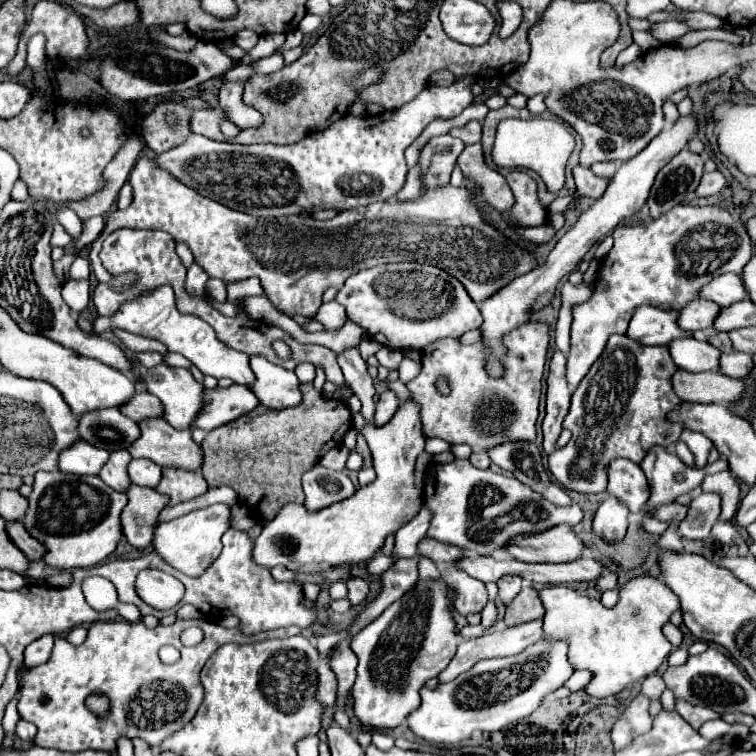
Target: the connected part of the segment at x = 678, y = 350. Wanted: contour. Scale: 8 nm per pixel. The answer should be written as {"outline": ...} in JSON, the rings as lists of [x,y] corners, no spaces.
{"outline":[[[680,338],[680,340],[672,340],[668,348],[678,368],[684,368],[688,372],[718,370],[720,352],[710,344],[698,342],[696,338]]]}

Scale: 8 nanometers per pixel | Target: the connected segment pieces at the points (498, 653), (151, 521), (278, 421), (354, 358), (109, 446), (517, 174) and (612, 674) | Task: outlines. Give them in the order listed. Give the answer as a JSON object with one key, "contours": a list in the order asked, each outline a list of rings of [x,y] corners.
{"contours":[[[[542,618],[524,622],[512,628],[506,628],[502,632],[488,632],[480,638],[464,640],[458,644],[458,652],[454,660],[448,664],[448,668],[438,676],[440,682],[450,682],[458,674],[470,670],[476,662],[486,658],[504,658],[504,656],[516,656],[524,652],[528,646],[542,640]]],[[[136,484],[128,486],[126,496],[128,504],[120,514],[124,536],[134,548],[144,550],[152,542],[156,518],[166,506],[166,496],[156,494],[154,488],[142,488]]],[[[306,382],[300,384],[302,402],[286,410],[270,410],[256,406],[252,412],[224,424],[202,442],[202,476],[208,488],[230,486],[242,504],[246,504],[258,522],[276,516],[284,502],[304,502],[302,474],[308,472],[330,448],[342,444],[342,436],[350,428],[352,414],[344,402],[326,398]]],[[[346,348],[342,352],[336,354],[338,366],[344,374],[346,384],[354,390],[354,394],[362,400],[362,416],[366,418],[366,422],[372,422],[374,416],[374,386],[372,386],[372,378],[366,372],[366,362],[360,356],[358,348]]],[[[102,408],[78,418],[78,434],[96,448],[112,452],[128,448],[128,444],[140,436],[140,430],[138,424],[120,414],[118,408]]],[[[512,170],[506,176],[506,182],[508,182],[516,202],[510,210],[502,212],[502,218],[508,224],[520,224],[520,226],[526,226],[526,228],[546,224],[548,222],[548,212],[538,198],[536,180],[530,178],[526,172]]],[[[636,576],[620,586],[620,600],[614,608],[604,608],[598,598],[590,598],[566,586],[548,586],[540,590],[540,598],[544,600],[544,630],[548,642],[566,642],[568,644],[568,660],[574,670],[592,672],[592,680],[584,686],[584,692],[594,698],[608,698],[622,692],[626,686],[648,678],[654,674],[664,658],[670,654],[672,644],[662,632],[662,626],[670,622],[670,616],[680,610],[680,602],[672,594],[668,586],[664,586],[654,576]]]]}

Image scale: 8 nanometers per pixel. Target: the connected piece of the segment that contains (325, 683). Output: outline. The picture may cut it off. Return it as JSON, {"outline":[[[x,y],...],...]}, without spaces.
{"outline":[[[324,656],[320,660],[318,666],[318,690],[316,690],[316,700],[324,706],[324,708],[332,708],[334,700],[336,700],[336,678],[332,676],[330,668],[328,668],[328,656]]]}

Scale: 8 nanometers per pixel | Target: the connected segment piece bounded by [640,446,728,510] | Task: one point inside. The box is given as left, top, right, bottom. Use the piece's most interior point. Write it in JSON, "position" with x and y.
{"position":[668,476]}

